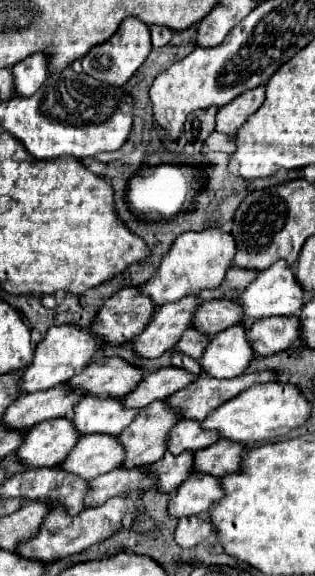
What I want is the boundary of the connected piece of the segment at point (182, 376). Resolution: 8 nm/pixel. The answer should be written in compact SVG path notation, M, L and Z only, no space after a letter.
M159 368L151 374L147 374L141 384L137 384L137 388L133 392L129 392L127 396L123 396L123 404L125 408L145 408L147 404L151 404L153 400L165 400L169 398L173 392L185 388L189 382L193 382L195 376L189 372L185 372L183 368Z

